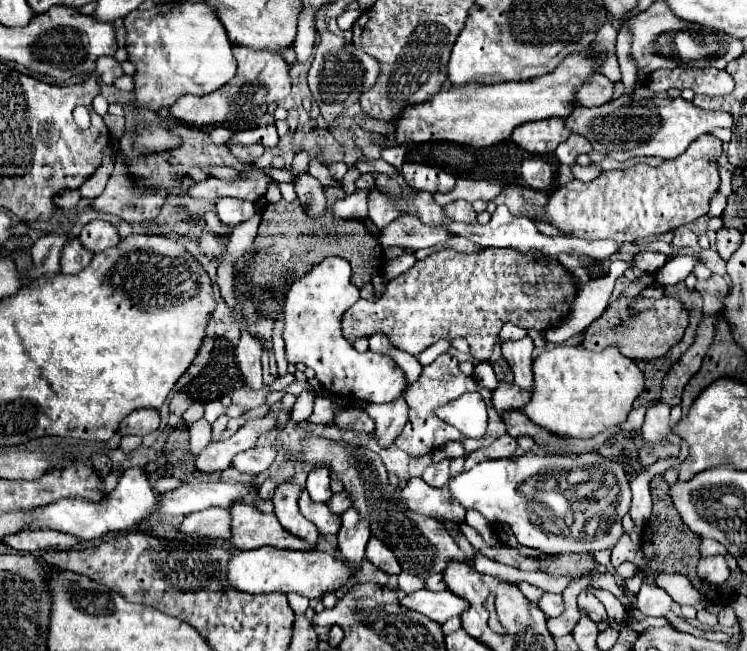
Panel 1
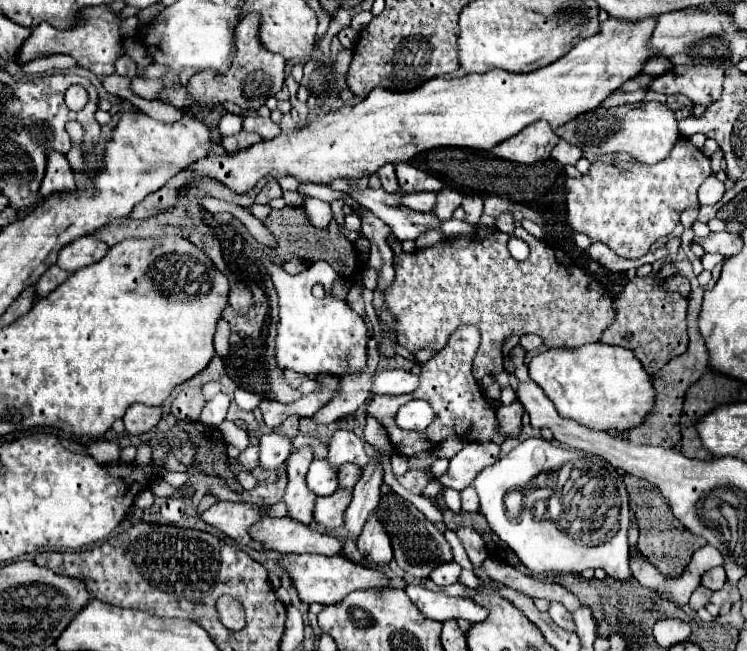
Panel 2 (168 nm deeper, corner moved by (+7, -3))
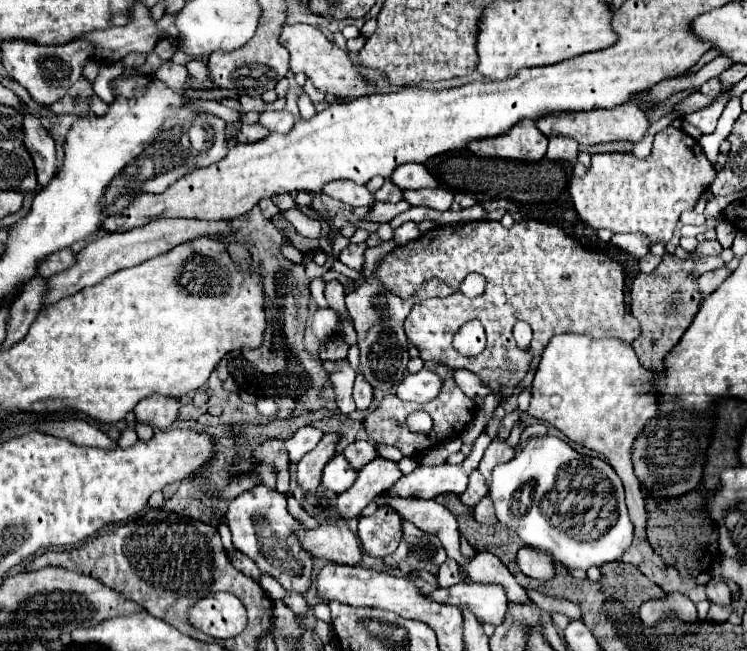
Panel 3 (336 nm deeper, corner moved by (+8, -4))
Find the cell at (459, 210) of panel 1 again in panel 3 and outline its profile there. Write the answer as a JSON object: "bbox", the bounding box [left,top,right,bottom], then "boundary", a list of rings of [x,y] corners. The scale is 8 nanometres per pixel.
{"bbox":[404,189,452,211],"boundary":[[[418,189],[418,191],[404,191],[404,199],[410,205],[422,205],[436,211],[448,211],[452,205],[452,193],[448,189]]]}

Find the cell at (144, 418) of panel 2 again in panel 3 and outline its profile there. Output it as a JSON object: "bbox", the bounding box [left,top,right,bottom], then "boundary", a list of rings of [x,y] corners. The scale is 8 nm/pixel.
{"bbox":[136,395,178,429],"boundary":[[[152,395],[142,399],[136,409],[136,421],[138,423],[146,423],[154,429],[168,429],[178,415],[178,399],[172,397],[164,397],[164,395]]]}

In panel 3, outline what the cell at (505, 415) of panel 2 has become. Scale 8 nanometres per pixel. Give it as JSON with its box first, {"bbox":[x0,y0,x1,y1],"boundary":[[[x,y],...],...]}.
{"bbox":[478,437,516,481],"boundary":[[[494,437],[494,439],[492,439],[492,445],[486,449],[486,453],[484,453],[482,461],[480,461],[478,471],[486,477],[486,481],[490,481],[490,473],[492,473],[492,469],[494,469],[498,463],[506,463],[506,461],[510,461],[514,455],[516,455],[516,449],[510,447],[506,439],[498,439],[498,437]]]}

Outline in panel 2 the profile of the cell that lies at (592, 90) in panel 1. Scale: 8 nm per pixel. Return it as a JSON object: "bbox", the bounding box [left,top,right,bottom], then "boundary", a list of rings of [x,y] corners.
{"bbox":[603,80,649,106],"boundary":[[[629,80],[623,84],[621,90],[617,90],[613,96],[609,96],[609,100],[605,100],[603,106],[619,106],[619,104],[627,104],[627,102],[641,102],[645,98],[645,92],[649,88],[637,84],[635,80]]]}

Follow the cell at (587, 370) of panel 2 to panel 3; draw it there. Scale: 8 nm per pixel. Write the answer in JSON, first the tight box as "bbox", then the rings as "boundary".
{"bbox":[528,335,658,537],"boundary":[[[556,335],[542,353],[528,407],[534,417],[552,423],[572,441],[608,457],[608,463],[624,483],[626,505],[634,531],[640,537],[646,537],[646,509],[630,455],[634,439],[658,411],[652,393],[652,379],[654,373],[640,365],[632,345],[620,339]]]}

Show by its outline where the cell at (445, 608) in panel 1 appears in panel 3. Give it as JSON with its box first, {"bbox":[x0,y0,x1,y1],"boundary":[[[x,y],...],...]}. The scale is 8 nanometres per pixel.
{"bbox":[430,583,508,625],"boundary":[[[458,583],[454,587],[438,587],[430,595],[432,601],[454,605],[460,611],[468,609],[476,615],[478,621],[500,625],[504,621],[504,613],[508,607],[506,593],[500,585],[484,585],[484,583]]]}

